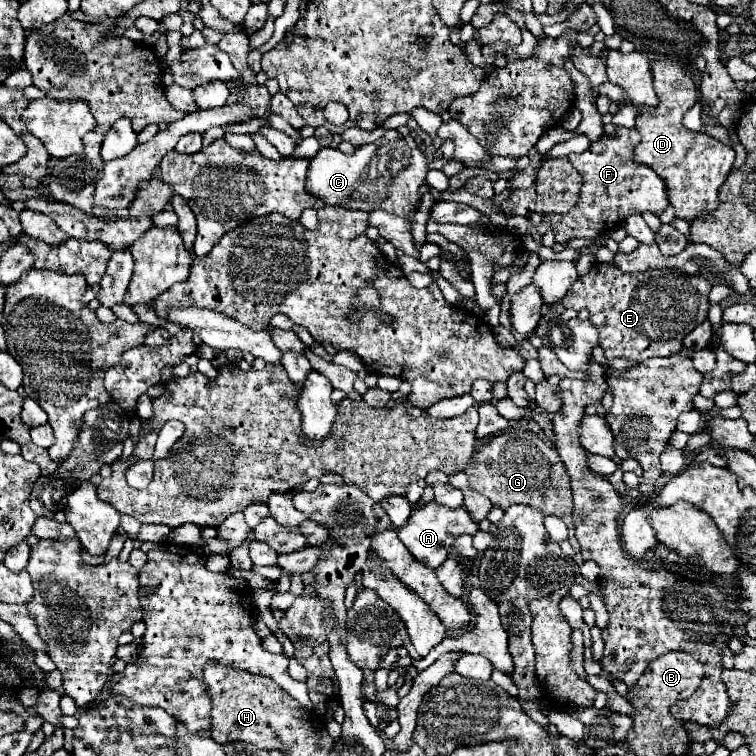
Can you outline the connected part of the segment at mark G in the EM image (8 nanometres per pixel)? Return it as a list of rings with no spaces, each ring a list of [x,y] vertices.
[[[504,431],[482,441],[464,469],[468,475],[468,487],[486,495],[492,505],[508,509],[512,503],[524,503],[536,507],[542,515],[556,515],[568,525],[568,541],[576,553],[580,545],[574,537],[572,521],[572,491],[570,475],[560,461],[556,449],[532,431]]]

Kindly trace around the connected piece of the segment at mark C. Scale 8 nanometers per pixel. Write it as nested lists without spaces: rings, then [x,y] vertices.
[[[386,131],[378,143],[358,147],[354,155],[344,155],[334,147],[320,149],[310,161],[306,191],[326,205],[342,205],[344,209],[360,211],[382,209],[386,213],[412,219],[420,201],[418,187],[424,183],[426,173],[428,163],[416,141],[410,135]]]

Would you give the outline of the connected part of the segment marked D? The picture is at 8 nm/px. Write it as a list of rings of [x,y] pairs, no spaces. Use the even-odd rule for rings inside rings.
[[[662,55],[652,65],[652,71],[654,91],[660,103],[656,109],[650,107],[636,117],[636,129],[642,139],[634,149],[634,161],[650,167],[664,179],[666,195],[670,205],[676,209],[676,217],[694,221],[718,207],[718,189],[732,169],[734,151],[718,139],[688,131],[682,125],[684,113],[696,103],[696,87],[690,73],[680,63],[674,63],[668,55]]]

